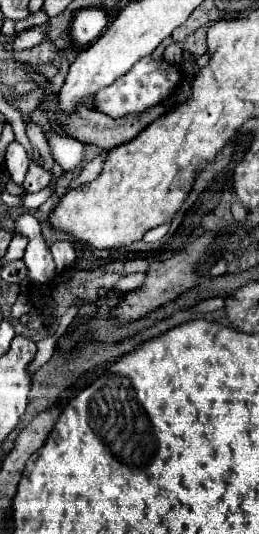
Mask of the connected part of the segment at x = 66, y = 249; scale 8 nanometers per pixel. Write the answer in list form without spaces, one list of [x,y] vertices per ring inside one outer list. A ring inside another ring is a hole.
[[[55,240],[51,244],[51,254],[55,258],[57,270],[63,270],[63,268],[71,266],[73,260],[75,260],[75,250],[73,250],[71,242],[67,242],[67,240]]]

